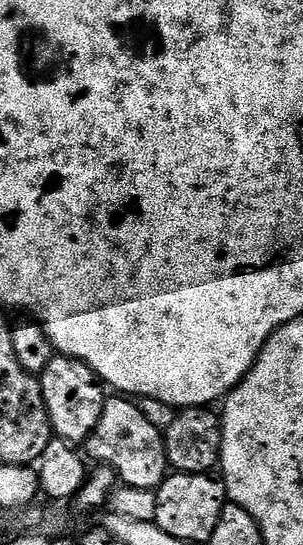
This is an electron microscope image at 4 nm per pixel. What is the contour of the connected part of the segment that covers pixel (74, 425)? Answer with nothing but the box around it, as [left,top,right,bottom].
[40,354,108,445]

